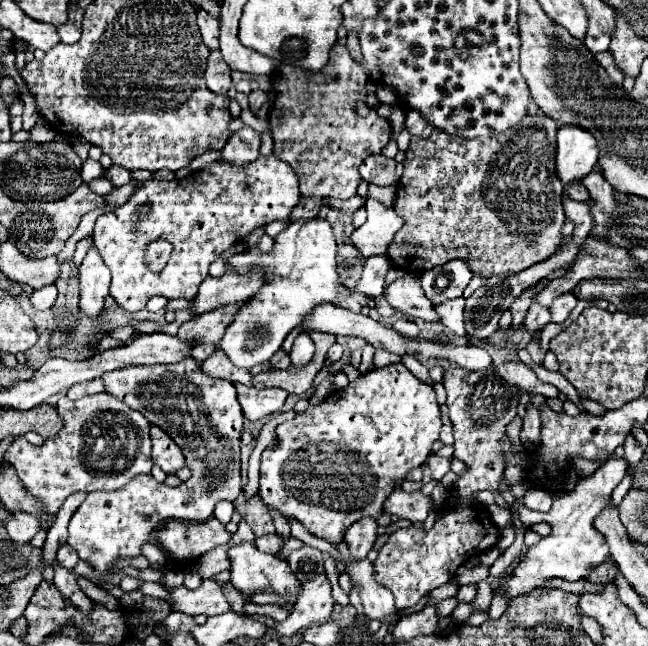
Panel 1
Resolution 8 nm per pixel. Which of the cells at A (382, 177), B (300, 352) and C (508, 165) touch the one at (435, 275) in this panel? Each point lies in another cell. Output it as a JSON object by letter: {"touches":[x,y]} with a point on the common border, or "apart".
{"A":"apart","B":"apart","C":{"touches":[448,261]}}

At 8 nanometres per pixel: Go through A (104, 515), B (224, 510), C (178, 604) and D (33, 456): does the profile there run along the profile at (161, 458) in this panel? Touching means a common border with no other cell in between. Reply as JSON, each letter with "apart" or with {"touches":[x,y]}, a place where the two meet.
{"A":{"touches":[171,439]},"B":"apart","C":"apart","D":{"touches":[151,445]}}

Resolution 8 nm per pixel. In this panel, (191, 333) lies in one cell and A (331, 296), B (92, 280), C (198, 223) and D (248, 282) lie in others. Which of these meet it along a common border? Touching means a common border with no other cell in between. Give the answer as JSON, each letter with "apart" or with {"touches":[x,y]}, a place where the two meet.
{"A":{"touches":[230,323]},"B":"apart","C":"apart","D":{"touches":[221,306]}}

